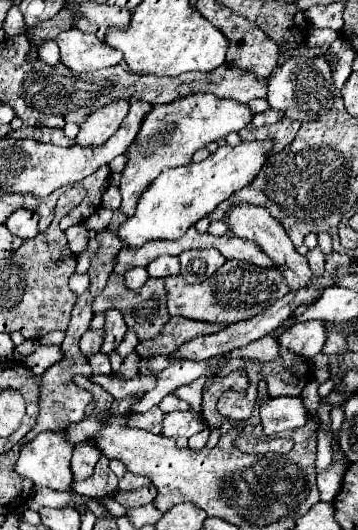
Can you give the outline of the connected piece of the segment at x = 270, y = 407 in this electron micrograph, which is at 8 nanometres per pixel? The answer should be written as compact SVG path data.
M271 397L261 405L261 425L265 435L297 429L307 423L307 413L299 397Z

